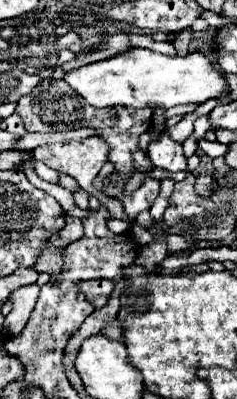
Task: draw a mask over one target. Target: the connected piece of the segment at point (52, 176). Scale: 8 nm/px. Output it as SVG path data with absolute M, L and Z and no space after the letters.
M33 159L33 167L35 167L35 171L37 171L37 175L39 175L41 179L51 181L51 183L57 183L57 171L53 171L51 167L47 167L45 163L41 163L41 161L37 161L37 159Z

